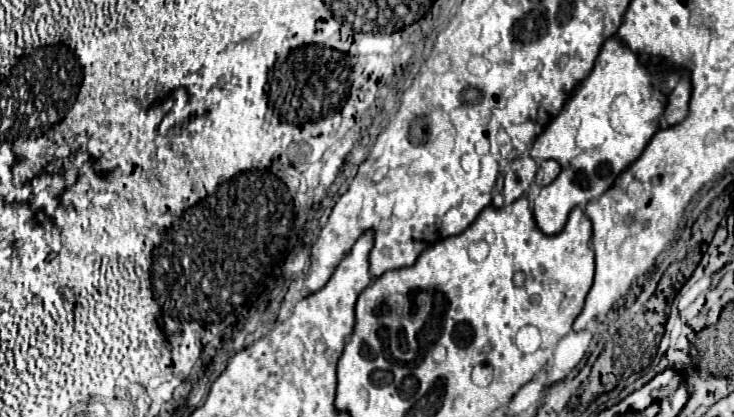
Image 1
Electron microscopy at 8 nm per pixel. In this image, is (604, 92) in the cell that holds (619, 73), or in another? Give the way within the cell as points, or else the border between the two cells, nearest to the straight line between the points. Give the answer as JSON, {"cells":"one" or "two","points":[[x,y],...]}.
{"cells":"one","points":[[607,85]]}

